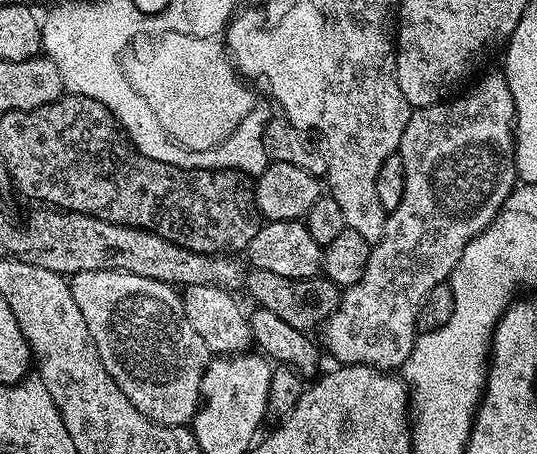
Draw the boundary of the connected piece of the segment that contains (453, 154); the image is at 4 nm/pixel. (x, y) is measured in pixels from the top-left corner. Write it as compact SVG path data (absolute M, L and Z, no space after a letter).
M487 74L468 94L412 109L409 124L401 136L398 153L405 164L405 192L401 204L387 216L381 240L371 247L365 272L357 284L342 291L339 306L322 327L336 363L348 366L376 366L388 372L402 367L417 337L415 321L421 304L437 284L447 282L461 260L469 240L497 216L517 185L515 172L515 106L504 75Z

